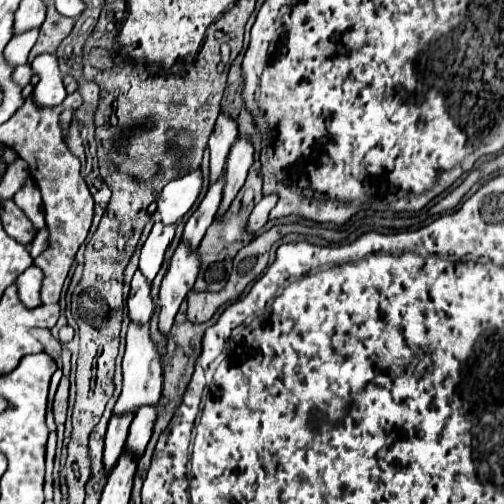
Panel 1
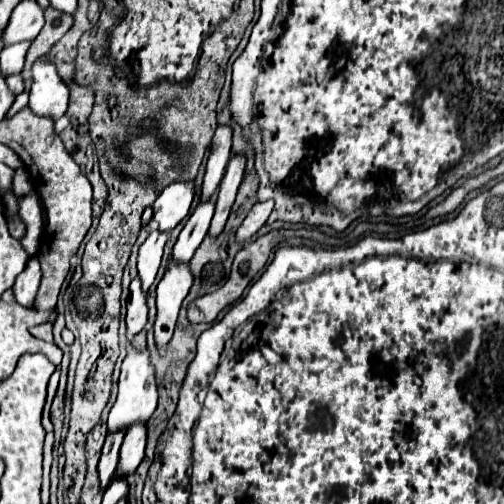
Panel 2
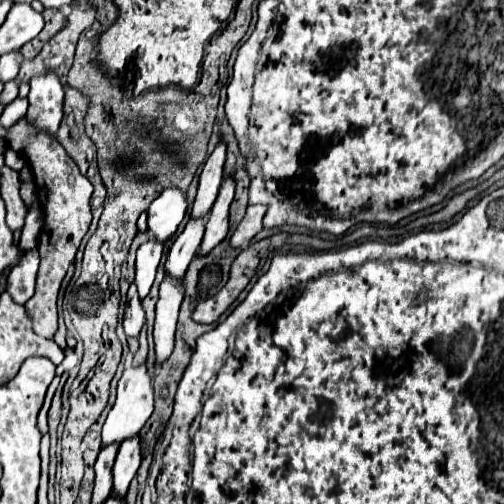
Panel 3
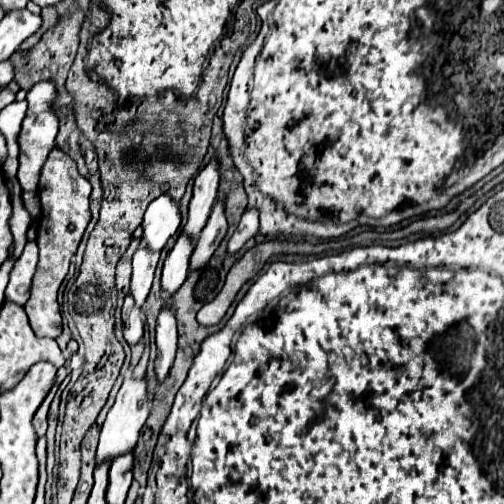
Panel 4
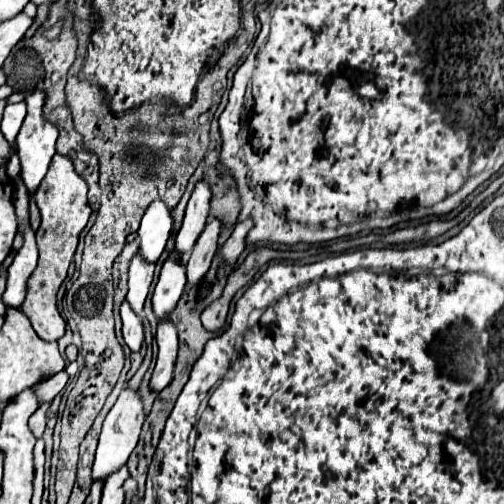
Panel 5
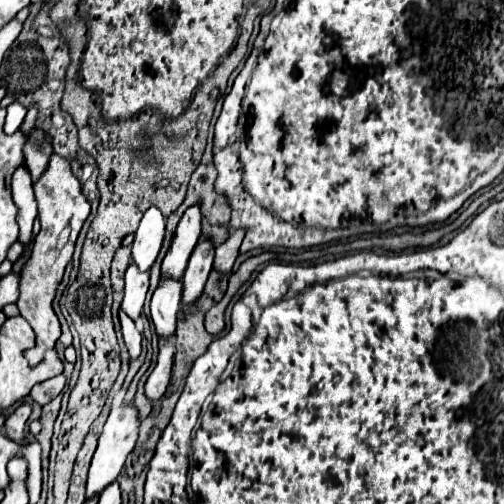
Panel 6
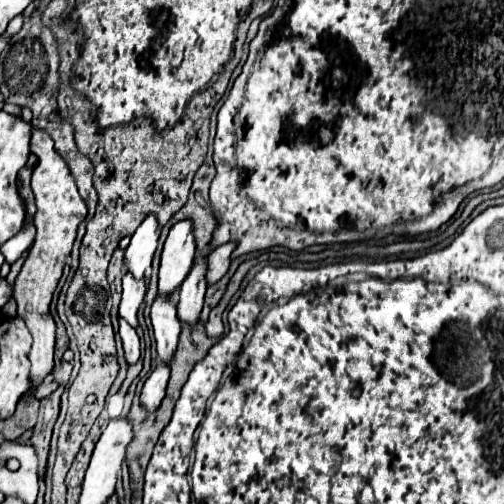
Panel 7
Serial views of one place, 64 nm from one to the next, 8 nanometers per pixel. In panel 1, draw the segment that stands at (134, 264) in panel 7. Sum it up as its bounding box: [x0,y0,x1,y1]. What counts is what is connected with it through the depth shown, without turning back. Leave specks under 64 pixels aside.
[156,170,202,224]

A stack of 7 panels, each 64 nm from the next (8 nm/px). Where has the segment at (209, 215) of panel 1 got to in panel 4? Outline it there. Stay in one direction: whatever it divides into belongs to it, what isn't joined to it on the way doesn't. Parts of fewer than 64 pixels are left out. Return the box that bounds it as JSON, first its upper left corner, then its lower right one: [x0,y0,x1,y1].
[160,236,194,298]

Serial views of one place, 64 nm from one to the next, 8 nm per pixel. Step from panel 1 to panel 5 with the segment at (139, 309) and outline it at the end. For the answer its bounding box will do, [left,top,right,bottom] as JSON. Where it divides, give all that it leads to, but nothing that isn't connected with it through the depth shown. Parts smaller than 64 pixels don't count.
[120,302,144,352]

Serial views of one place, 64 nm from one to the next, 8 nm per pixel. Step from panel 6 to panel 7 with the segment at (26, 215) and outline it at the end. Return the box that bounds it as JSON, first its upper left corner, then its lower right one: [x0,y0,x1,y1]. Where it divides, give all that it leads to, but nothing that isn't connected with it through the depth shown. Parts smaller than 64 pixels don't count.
[18,166,36,216]

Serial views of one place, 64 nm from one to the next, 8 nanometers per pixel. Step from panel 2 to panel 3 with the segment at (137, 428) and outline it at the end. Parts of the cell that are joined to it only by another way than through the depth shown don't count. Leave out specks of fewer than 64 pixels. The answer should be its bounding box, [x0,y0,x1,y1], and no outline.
[112,438,140,498]

